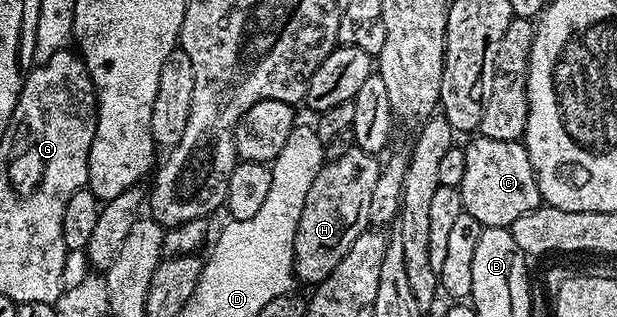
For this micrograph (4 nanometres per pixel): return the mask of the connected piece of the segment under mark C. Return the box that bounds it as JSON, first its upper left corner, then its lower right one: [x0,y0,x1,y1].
[459,134,541,229]

